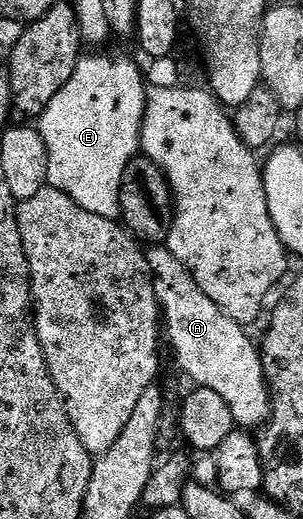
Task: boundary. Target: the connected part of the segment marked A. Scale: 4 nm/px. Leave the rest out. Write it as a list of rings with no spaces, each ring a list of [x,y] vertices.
[[[151,247],[146,250],[147,262],[151,268],[151,274],[155,276],[155,294],[159,300],[161,310],[161,325],[165,330],[165,337],[171,340],[171,349],[183,368],[187,377],[195,380],[194,384],[201,389],[212,389],[229,403],[229,409],[233,415],[236,426],[243,431],[255,431],[267,424],[271,416],[271,395],[267,383],[267,376],[263,373],[263,359],[260,350],[251,342],[248,330],[235,321],[222,307],[213,303],[205,291],[195,281],[191,274],[165,247]]]

